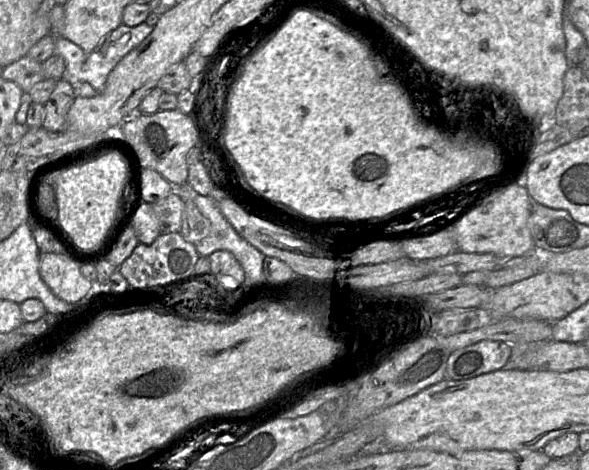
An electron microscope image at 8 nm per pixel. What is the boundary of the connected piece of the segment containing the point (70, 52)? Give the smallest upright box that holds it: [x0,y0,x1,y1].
[54,22,154,92]

